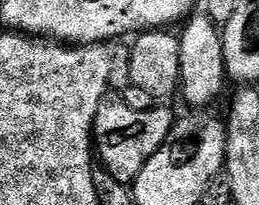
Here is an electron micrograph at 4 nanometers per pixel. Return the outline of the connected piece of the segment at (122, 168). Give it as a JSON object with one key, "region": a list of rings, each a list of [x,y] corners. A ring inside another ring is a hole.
{"region":[[[122,98],[111,99],[104,99],[97,110],[93,144],[102,167],[113,174],[117,182],[131,186],[141,174],[145,162],[149,162],[149,158],[153,158],[153,154],[157,154],[157,150],[169,138],[172,126],[177,123],[177,116],[163,108],[167,106],[156,106],[153,110],[133,110],[125,106]]]}

